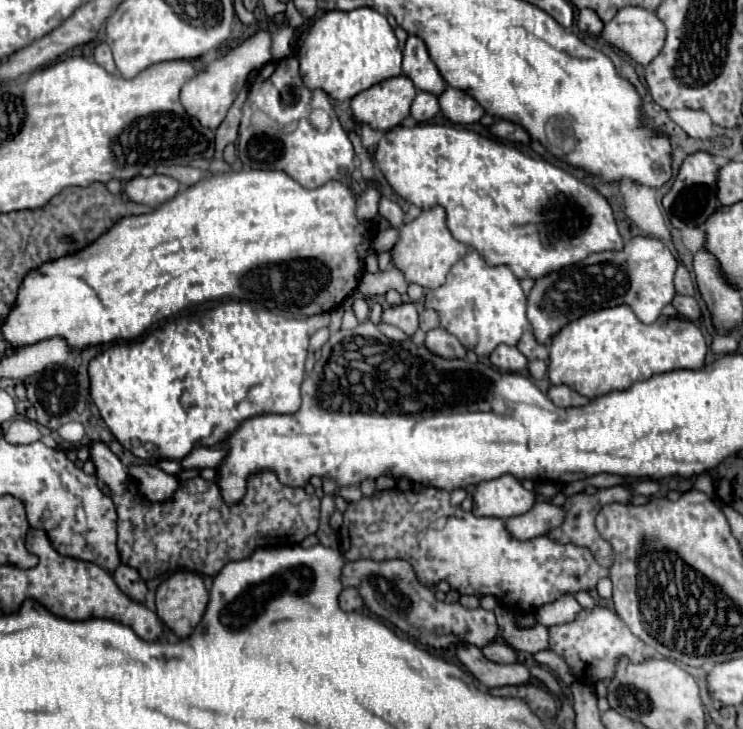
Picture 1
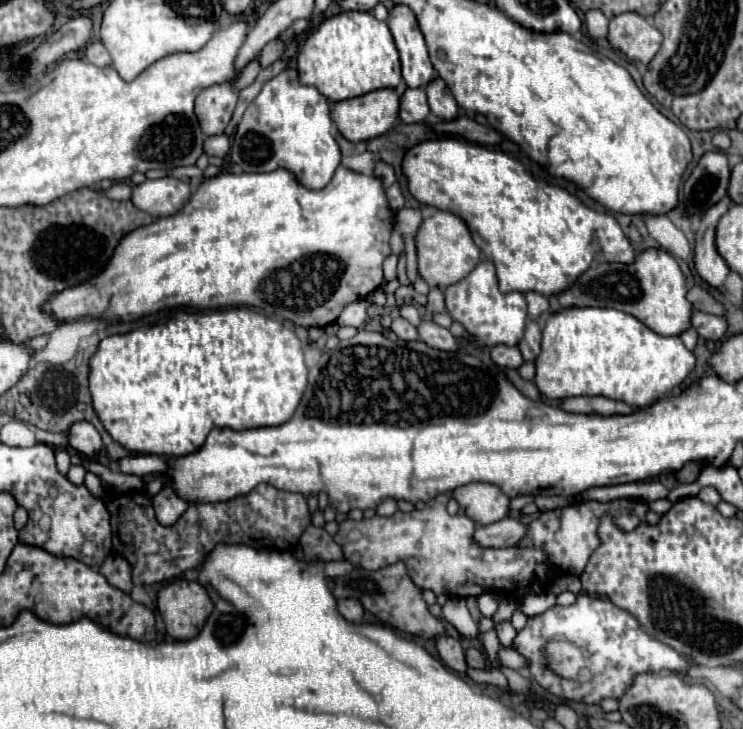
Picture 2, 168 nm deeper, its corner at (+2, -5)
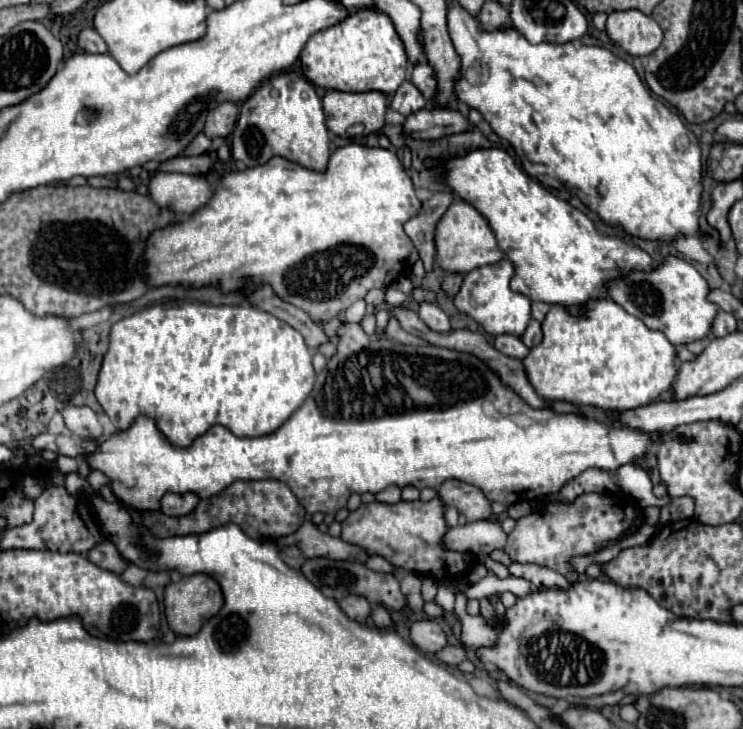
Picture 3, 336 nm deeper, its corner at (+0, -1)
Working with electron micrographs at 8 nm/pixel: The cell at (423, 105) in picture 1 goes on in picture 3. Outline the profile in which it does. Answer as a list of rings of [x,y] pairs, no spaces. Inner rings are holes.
[[[403,81],[391,99],[391,107],[407,117],[407,115],[427,107],[427,99],[421,95],[421,91],[411,81]]]

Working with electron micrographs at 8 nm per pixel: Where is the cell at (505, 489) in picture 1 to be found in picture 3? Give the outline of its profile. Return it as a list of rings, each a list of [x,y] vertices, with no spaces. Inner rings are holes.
[[[447,479],[439,489],[437,489],[439,499],[443,501],[445,507],[457,507],[461,515],[467,517],[467,521],[479,521],[479,519],[489,519],[491,517],[491,503],[487,497],[481,493],[481,489],[457,481],[457,479]]]

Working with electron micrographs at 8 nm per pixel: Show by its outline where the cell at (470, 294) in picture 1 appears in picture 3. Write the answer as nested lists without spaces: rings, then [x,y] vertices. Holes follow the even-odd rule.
[[[501,259],[493,265],[485,265],[467,273],[461,291],[455,295],[455,307],[471,315],[491,335],[509,333],[509,335],[521,337],[531,319],[531,301],[525,295],[509,289],[509,281],[513,273],[515,273],[515,267],[509,259]]]

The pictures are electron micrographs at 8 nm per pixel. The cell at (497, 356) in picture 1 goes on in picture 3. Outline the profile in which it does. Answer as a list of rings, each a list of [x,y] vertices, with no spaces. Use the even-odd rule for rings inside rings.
[[[497,335],[495,347],[503,355],[509,355],[509,357],[515,357],[515,359],[523,359],[529,353],[529,349],[523,345],[523,341],[515,335]]]

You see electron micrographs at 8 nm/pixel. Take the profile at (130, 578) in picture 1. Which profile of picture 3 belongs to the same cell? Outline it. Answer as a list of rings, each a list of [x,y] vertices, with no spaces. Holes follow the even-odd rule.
[[[101,541],[93,549],[89,549],[87,559],[91,563],[95,563],[97,567],[113,571],[113,573],[121,573],[125,569],[125,565],[127,565],[127,561],[119,555],[117,547],[111,541]]]

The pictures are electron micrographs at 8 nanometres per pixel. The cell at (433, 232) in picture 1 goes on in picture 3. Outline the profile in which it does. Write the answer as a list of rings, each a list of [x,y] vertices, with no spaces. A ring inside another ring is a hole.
[[[463,199],[453,201],[443,219],[439,221],[435,233],[435,245],[437,245],[437,261],[443,265],[443,269],[455,273],[469,273],[477,267],[491,265],[503,259],[503,251],[499,249],[495,233],[491,231],[487,219]]]

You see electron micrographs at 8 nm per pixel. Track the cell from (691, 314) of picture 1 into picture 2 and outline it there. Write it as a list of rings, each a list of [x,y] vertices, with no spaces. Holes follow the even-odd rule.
[[[693,311],[691,313],[691,327],[697,331],[699,337],[711,339],[711,341],[719,341],[725,335],[725,319],[717,317],[717,315],[709,315],[709,313],[701,313],[701,311]]]

